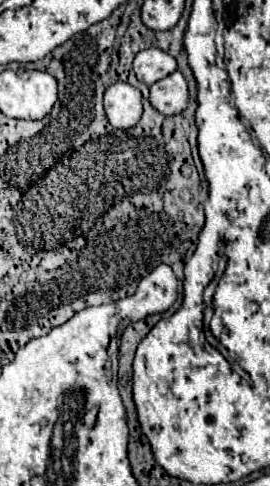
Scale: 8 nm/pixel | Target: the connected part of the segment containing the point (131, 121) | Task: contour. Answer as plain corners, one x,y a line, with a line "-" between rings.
116,82
104,94
104,108
114,128
130,130
142,118
142,94
126,82

